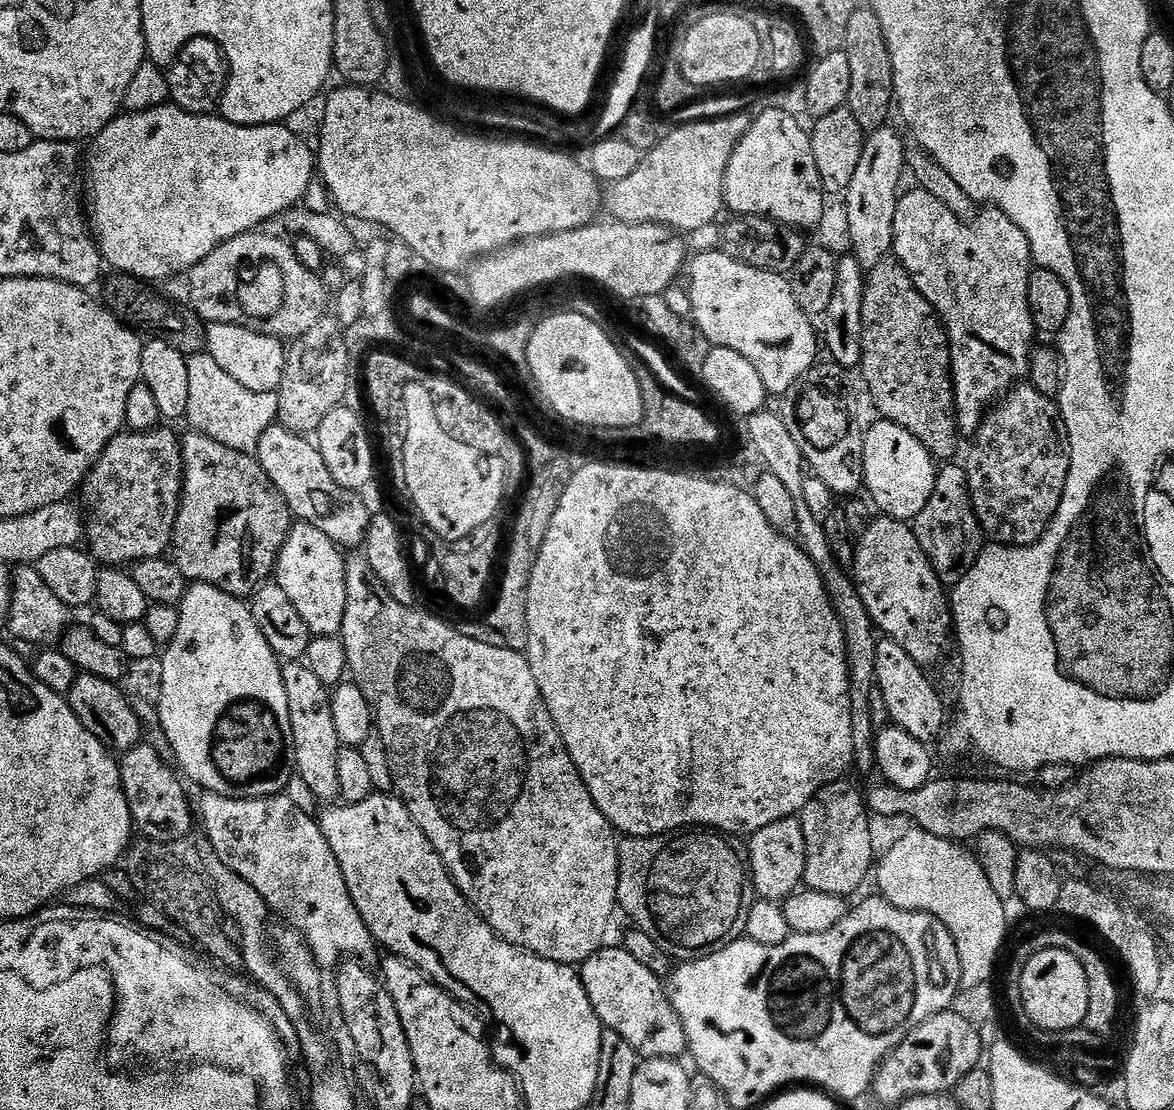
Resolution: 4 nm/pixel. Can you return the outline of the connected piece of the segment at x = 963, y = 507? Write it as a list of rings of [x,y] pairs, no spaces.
[[[937,486],[930,502],[926,502],[926,510],[915,513],[914,531],[930,566],[938,574],[945,586],[963,585],[966,574],[978,562],[981,552],[986,547],[985,529],[980,526],[980,519],[972,509],[971,490],[966,486],[960,488],[944,488]]]

